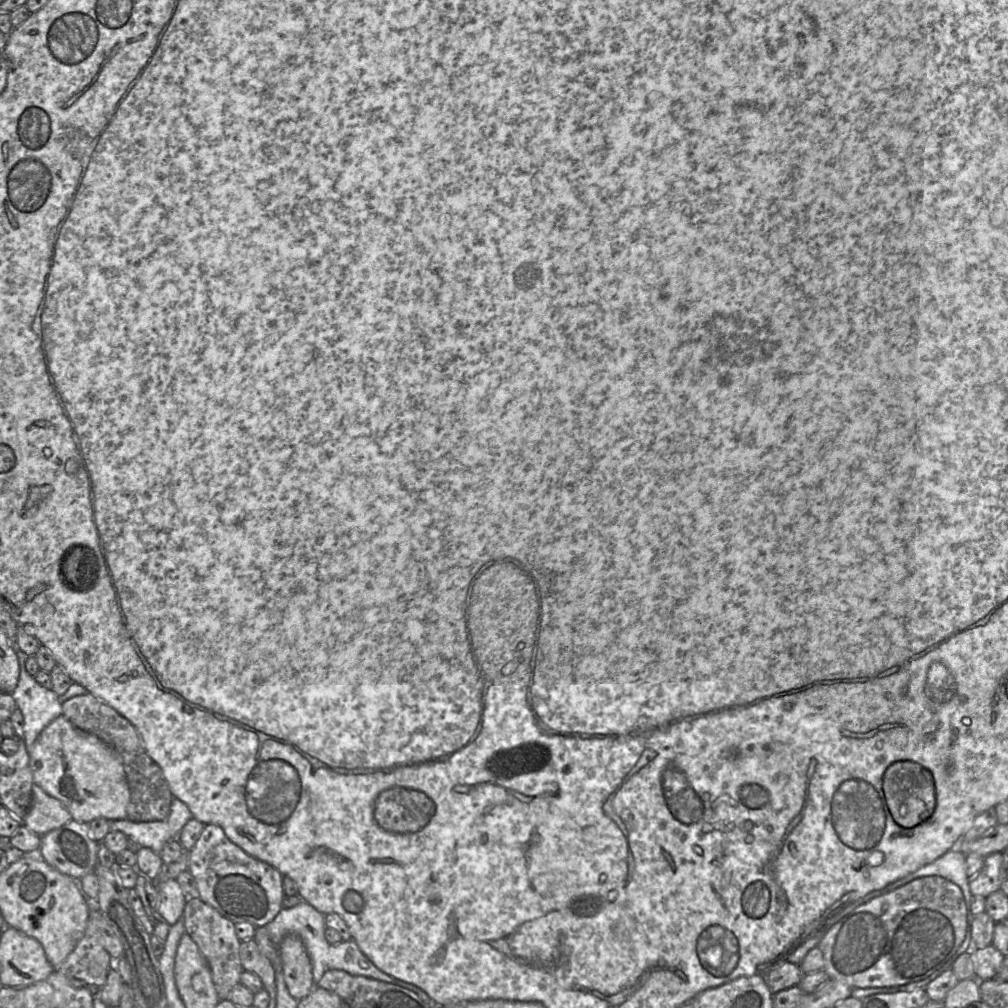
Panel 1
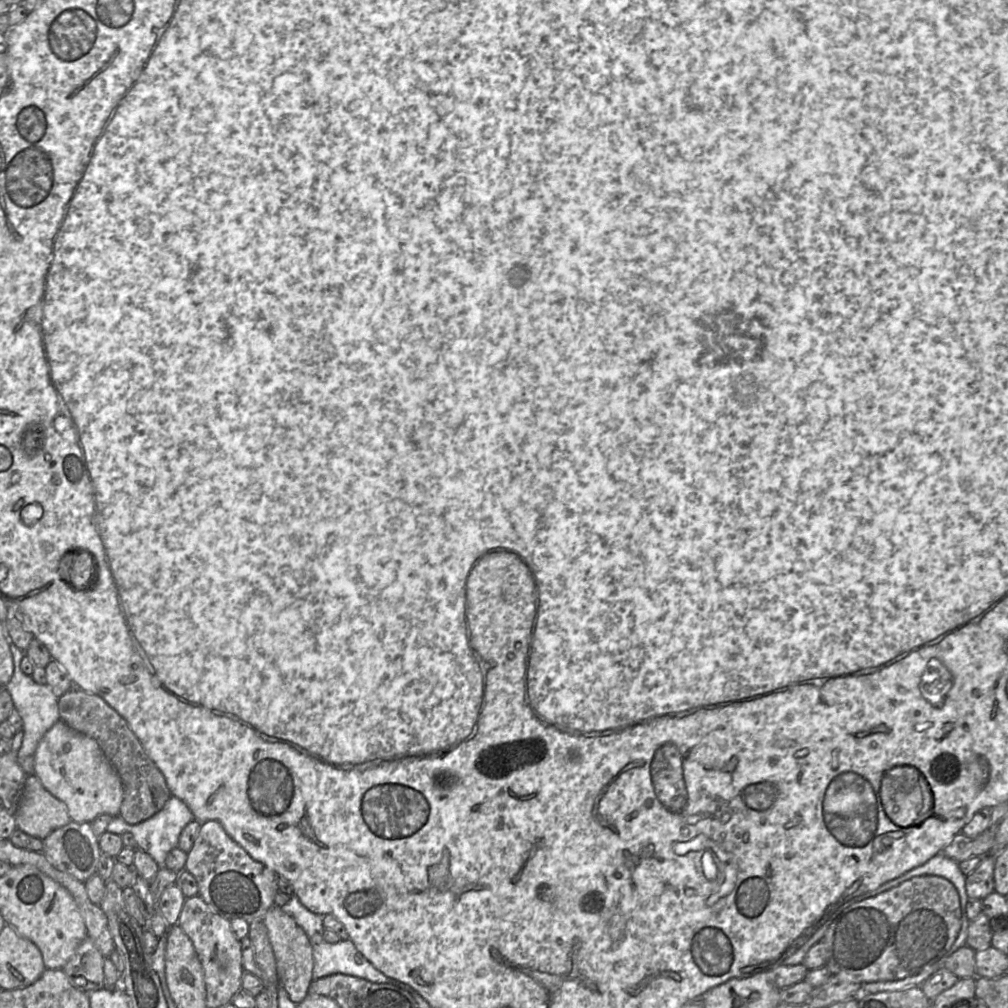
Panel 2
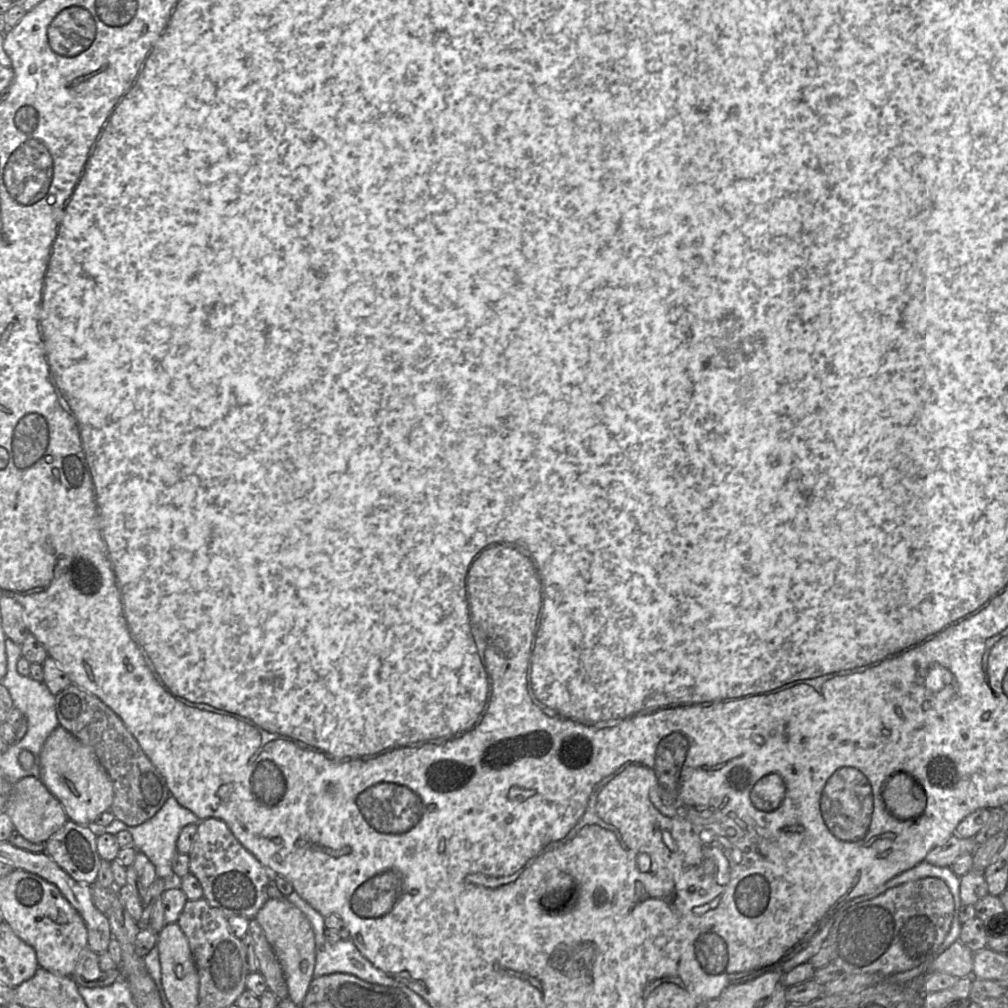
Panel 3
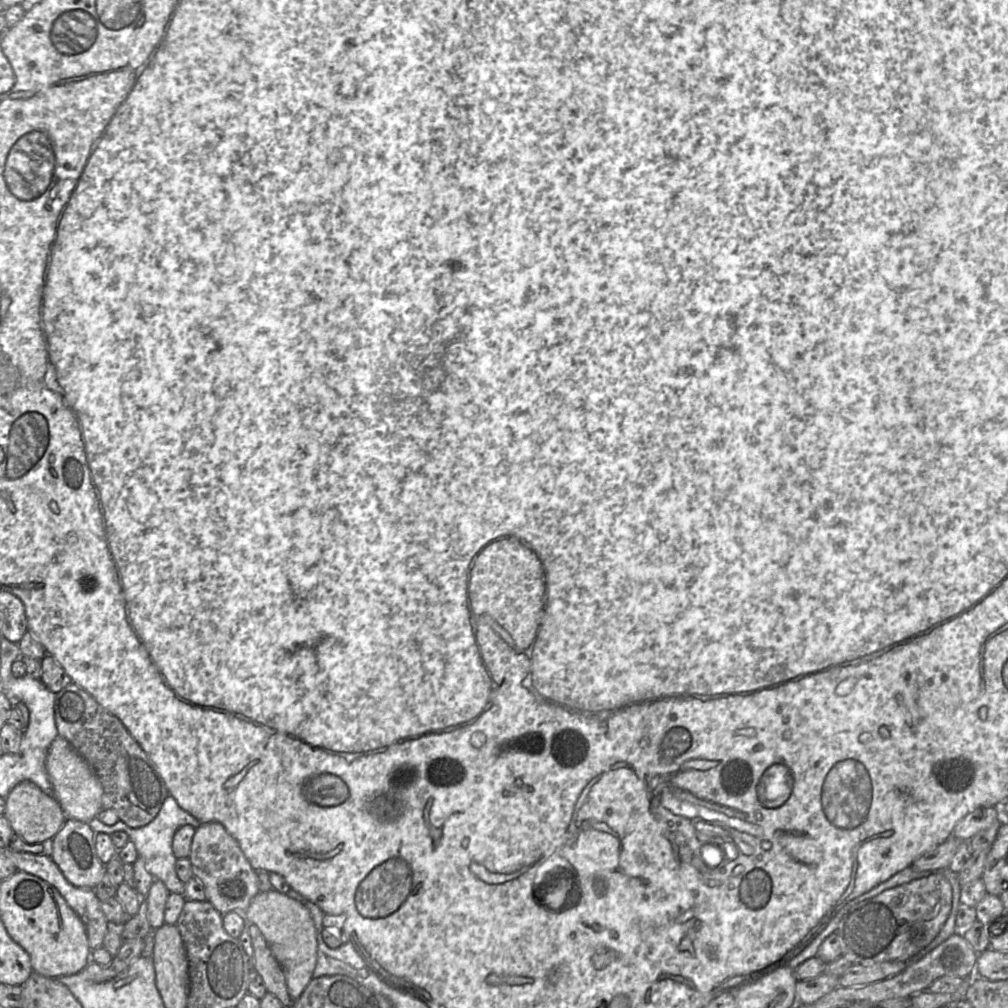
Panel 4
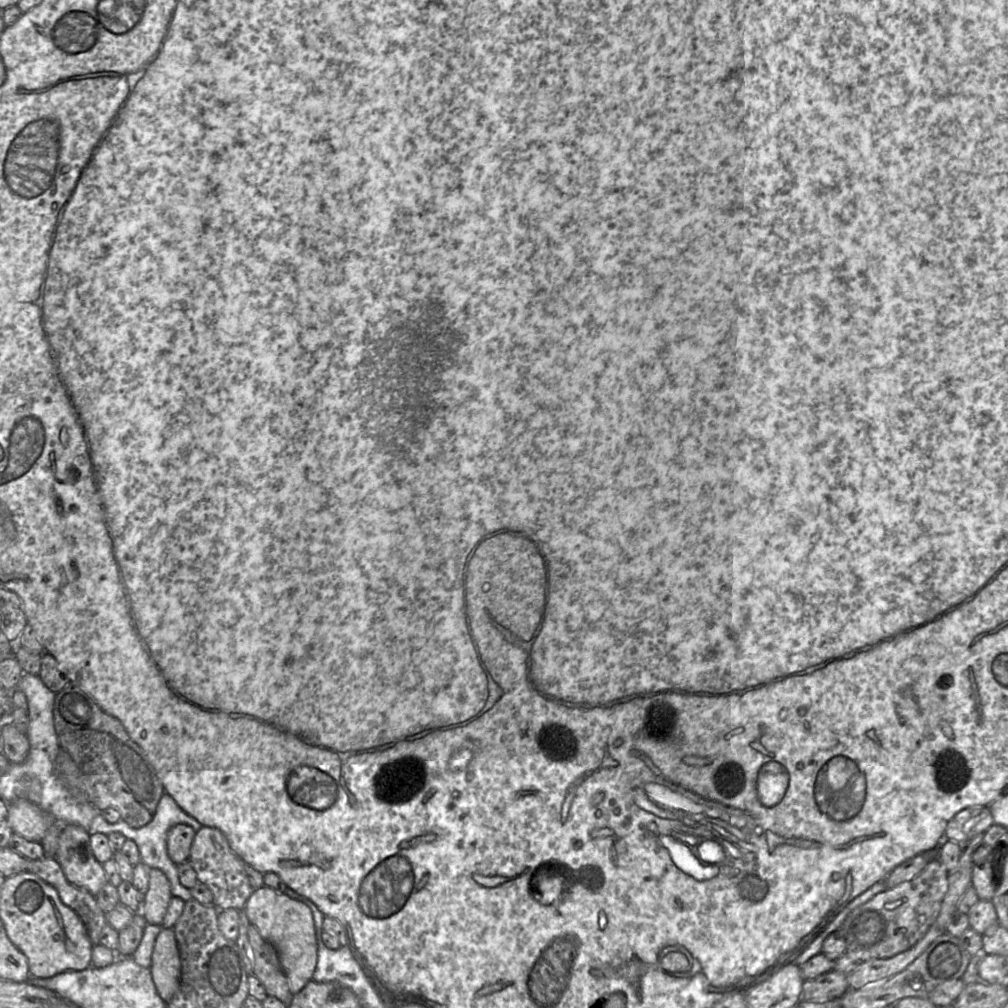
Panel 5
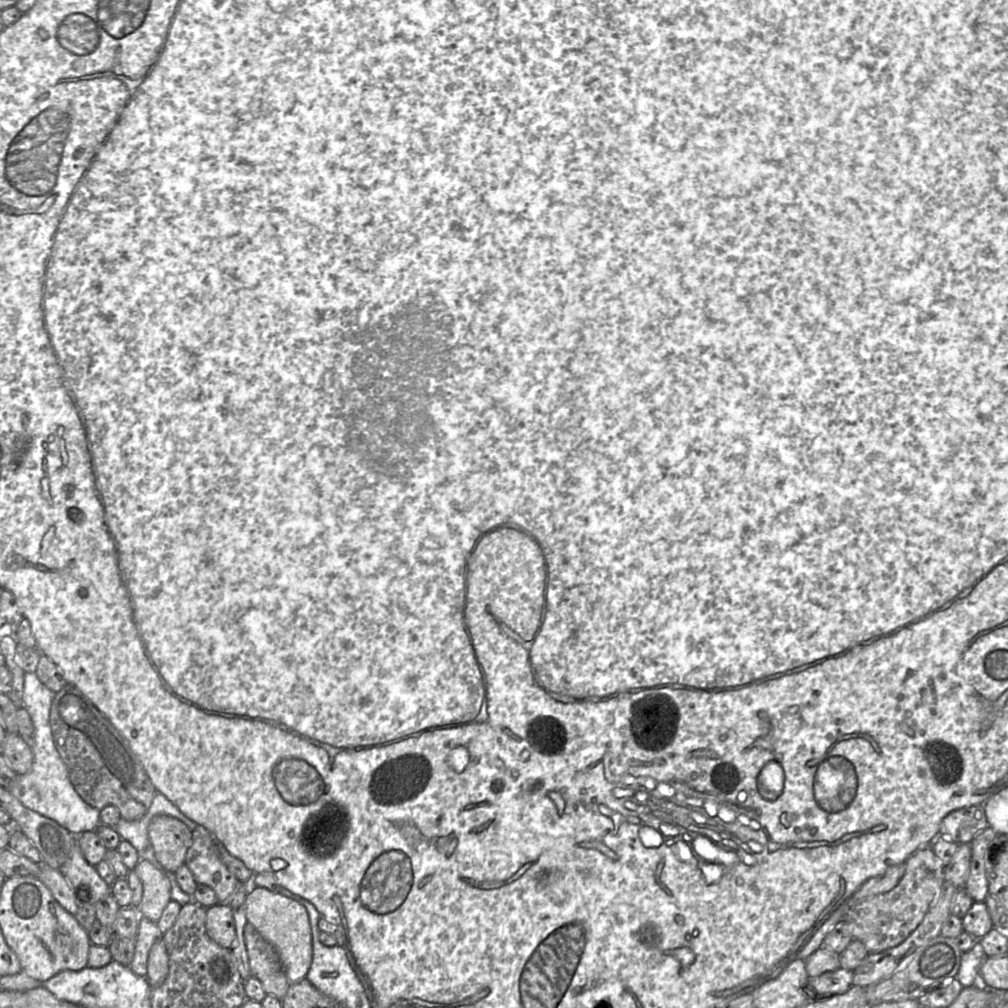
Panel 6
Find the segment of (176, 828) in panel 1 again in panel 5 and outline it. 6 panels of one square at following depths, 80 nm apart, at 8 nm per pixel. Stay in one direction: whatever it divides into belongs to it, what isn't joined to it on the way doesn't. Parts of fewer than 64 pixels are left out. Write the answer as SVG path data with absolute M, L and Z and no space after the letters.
M164 793L157 806L156 813L153 819L141 828L132 828L122 819L115 824L108 823L100 814L94 817L89 830L89 834L105 834L109 835L112 832L119 832L127 839L132 840L137 845L141 862L149 868L157 868L161 870L170 882L170 891L173 897L181 898L183 901L191 901L193 899L190 890L184 887L179 880L177 865L169 858L167 852L167 833L175 825L189 825L194 831L199 831L203 826L193 817L184 812L175 800L167 793Z

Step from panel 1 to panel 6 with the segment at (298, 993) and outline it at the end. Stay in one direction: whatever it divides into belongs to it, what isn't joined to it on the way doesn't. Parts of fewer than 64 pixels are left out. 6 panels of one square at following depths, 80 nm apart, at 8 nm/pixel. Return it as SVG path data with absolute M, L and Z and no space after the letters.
M250 886L245 901L245 913L247 921L276 950L291 984L306 978L313 958L312 931L306 908L280 893L264 887Z

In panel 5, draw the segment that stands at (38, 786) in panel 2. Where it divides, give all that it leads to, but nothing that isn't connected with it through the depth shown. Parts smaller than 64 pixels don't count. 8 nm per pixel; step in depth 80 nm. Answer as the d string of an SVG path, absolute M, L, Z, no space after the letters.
M18 799L8 804L7 822L15 834L40 843L47 830L58 821L29 800Z

